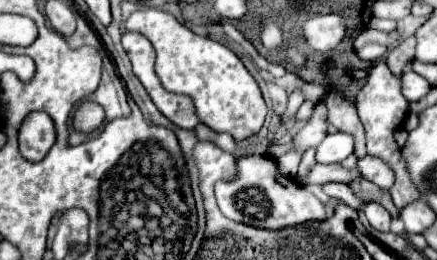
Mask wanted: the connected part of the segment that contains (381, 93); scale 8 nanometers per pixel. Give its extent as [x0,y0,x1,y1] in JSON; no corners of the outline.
[356,63,420,209]

